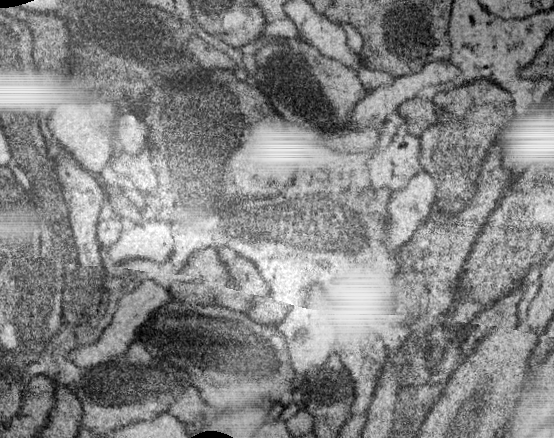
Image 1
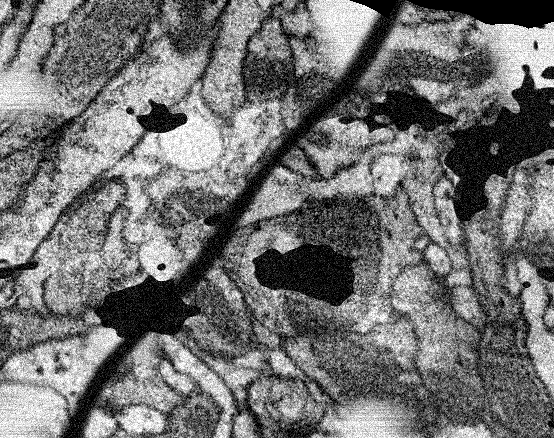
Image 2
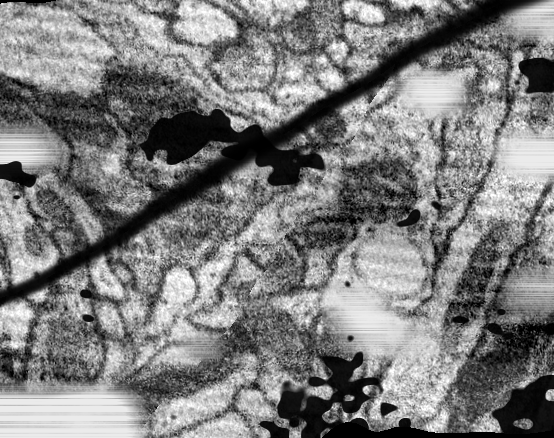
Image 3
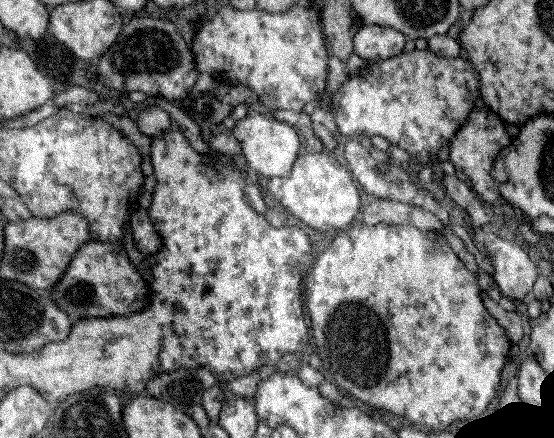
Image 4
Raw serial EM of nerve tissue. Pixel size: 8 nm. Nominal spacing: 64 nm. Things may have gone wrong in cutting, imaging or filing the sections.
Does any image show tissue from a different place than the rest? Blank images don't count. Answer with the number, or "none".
4

